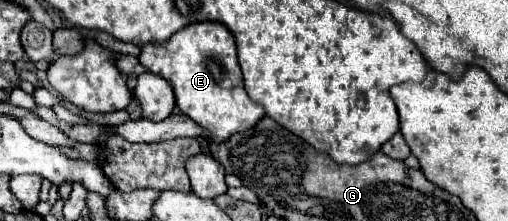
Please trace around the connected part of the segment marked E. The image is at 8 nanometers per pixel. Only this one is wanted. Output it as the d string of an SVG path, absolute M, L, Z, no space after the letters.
M220 22L188 24L174 32L166 44L150 42L142 46L140 64L172 84L178 108L206 128L214 142L222 142L234 132L252 128L264 116L264 108L252 102L244 90L234 36Z

